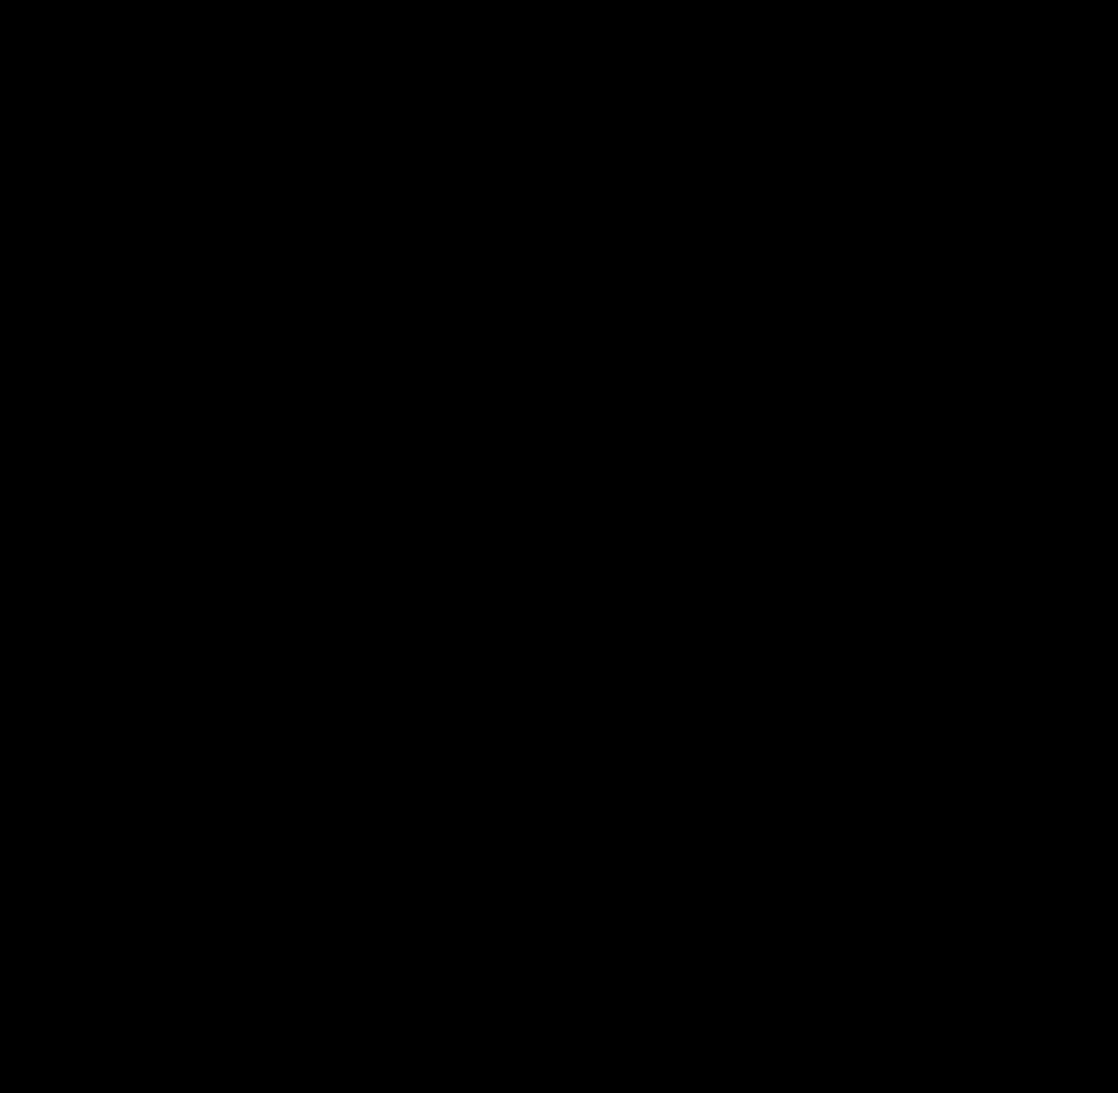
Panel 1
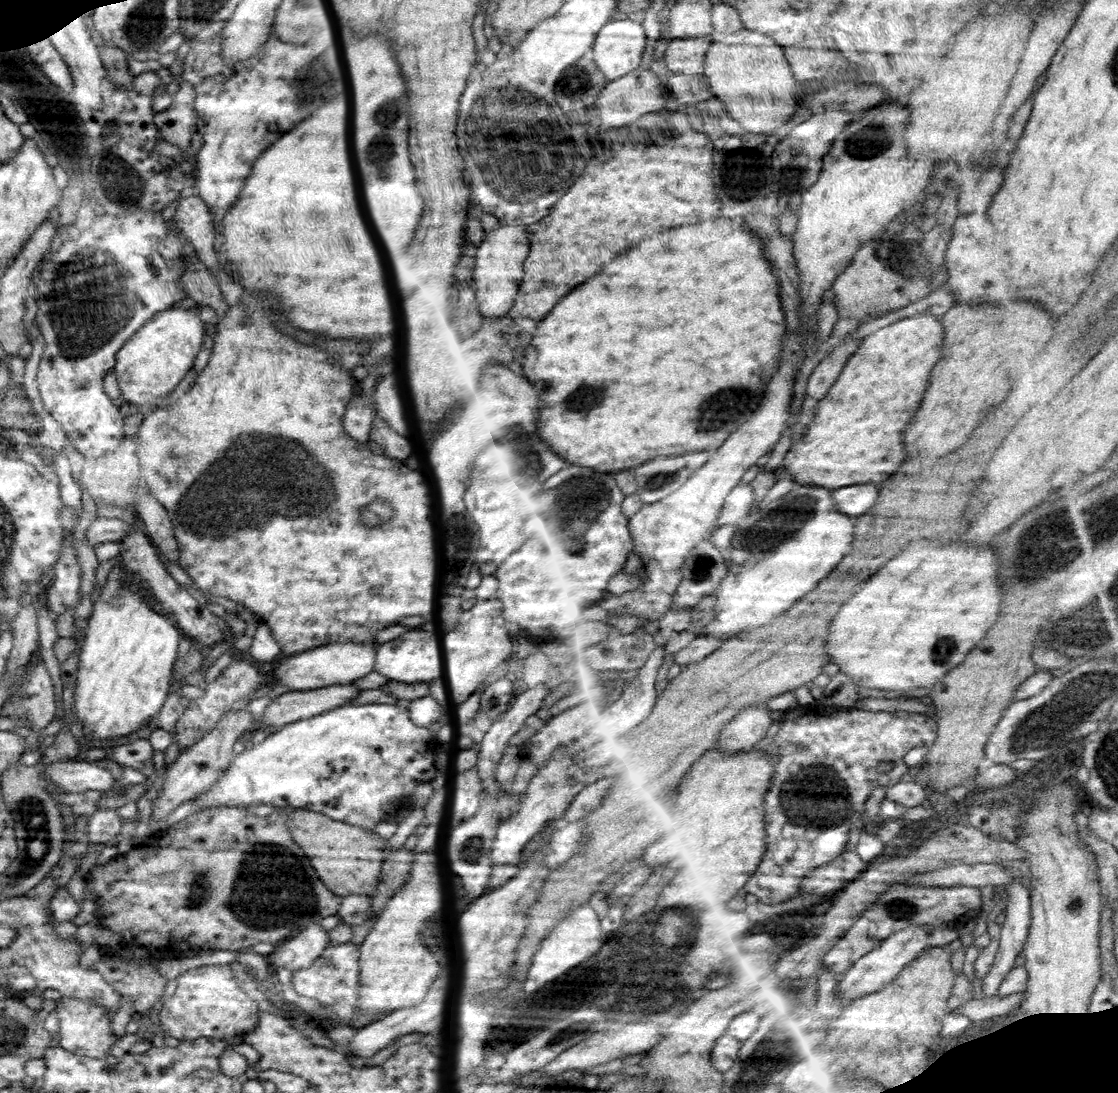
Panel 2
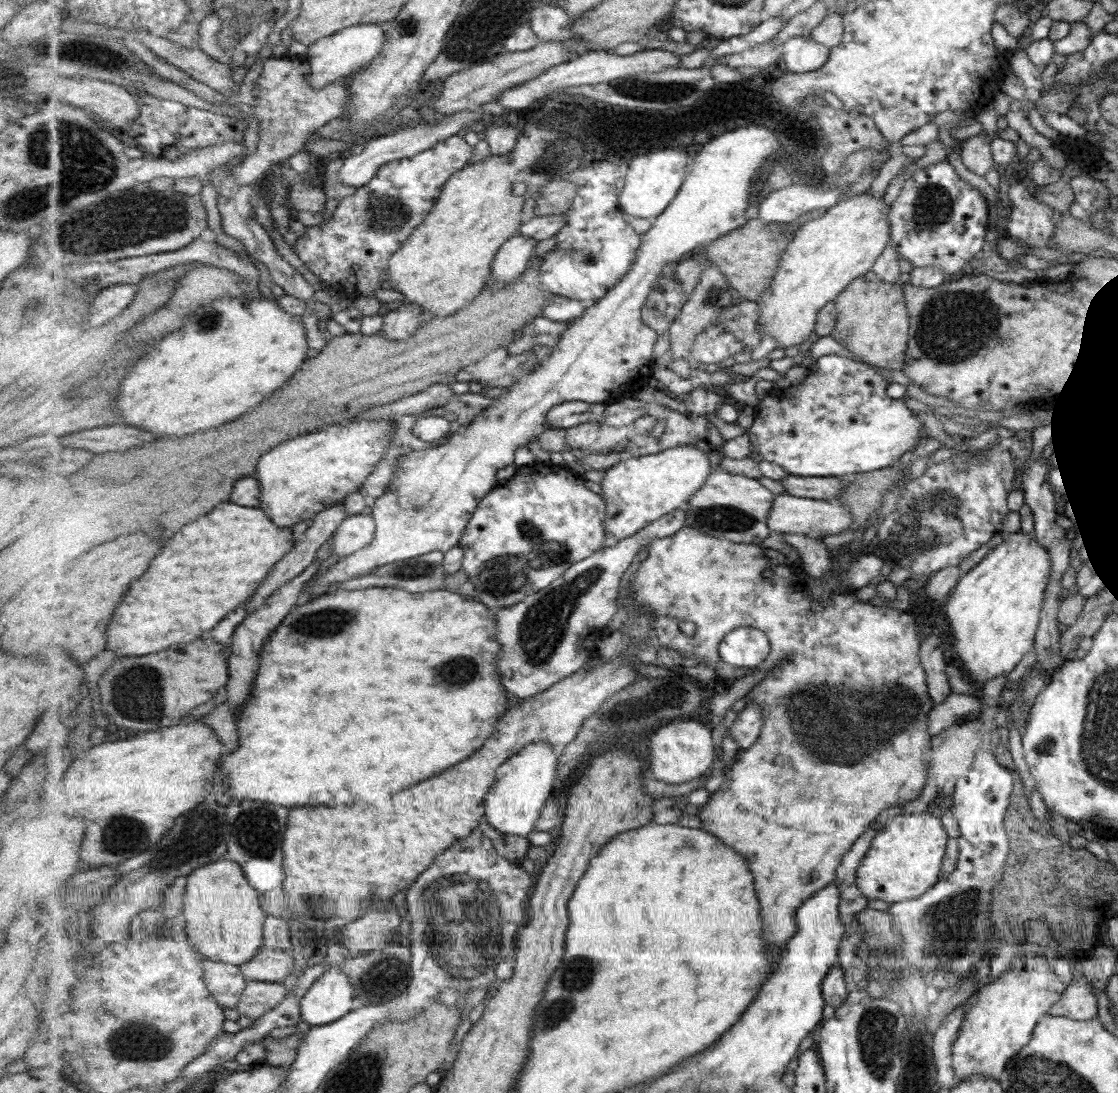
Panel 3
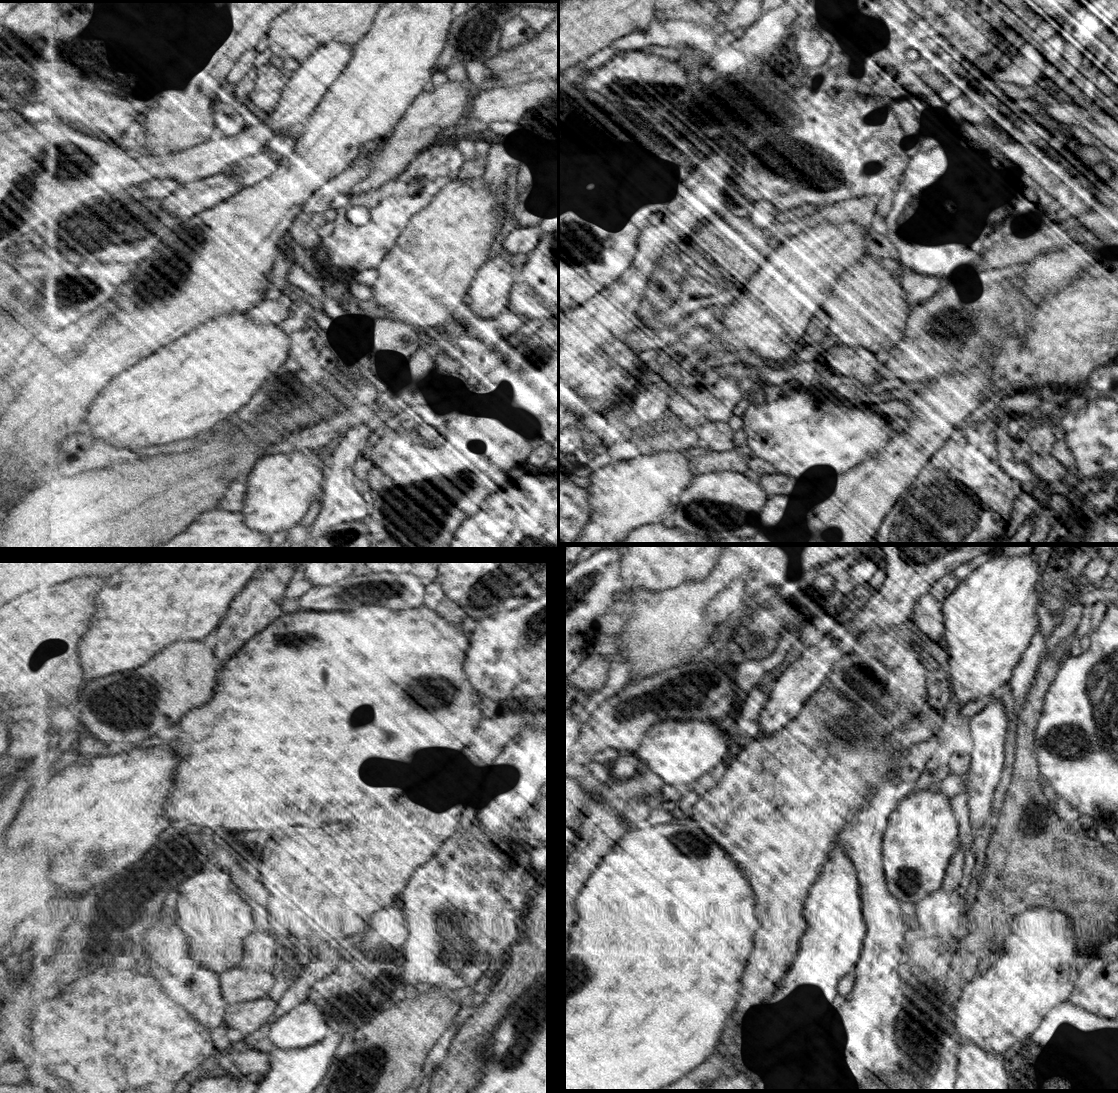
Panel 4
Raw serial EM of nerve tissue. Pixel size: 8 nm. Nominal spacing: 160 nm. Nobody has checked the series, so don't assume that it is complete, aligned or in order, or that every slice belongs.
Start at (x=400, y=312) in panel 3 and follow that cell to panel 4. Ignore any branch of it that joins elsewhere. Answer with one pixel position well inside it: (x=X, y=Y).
(x=393, y=343)

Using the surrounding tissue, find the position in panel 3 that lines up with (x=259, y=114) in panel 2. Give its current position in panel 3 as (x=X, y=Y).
(x=729, y=1063)

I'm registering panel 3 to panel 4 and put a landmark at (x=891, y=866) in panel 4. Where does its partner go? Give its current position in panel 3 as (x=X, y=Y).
(x=884, y=870)

